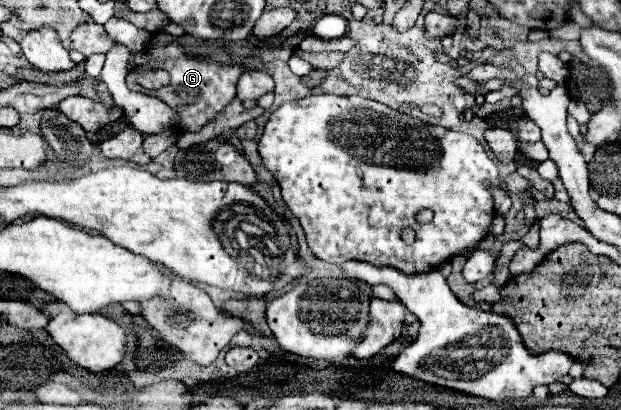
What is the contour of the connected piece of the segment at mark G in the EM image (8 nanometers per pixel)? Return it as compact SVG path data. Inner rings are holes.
M171 42L163 48L153 48L153 50L145 50L145 54L149 56L147 68L163 68L169 72L171 76L171 84L167 88L161 90L145 90L141 88L131 72L127 74L127 88L133 92L145 92L145 94L153 94L159 100L163 100L165 104L169 104L177 116L179 116L179 126L183 130L201 130L209 120L213 120L217 116L217 112L221 112L233 98L235 98L235 88L237 88L237 80L243 74L243 68L239 64L217 64L209 58L203 56L191 56L185 54L179 44Z

